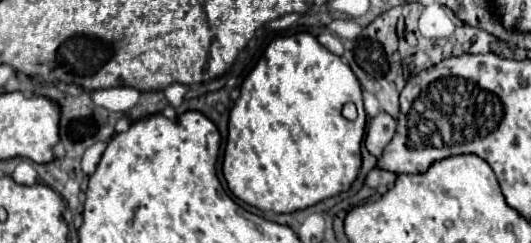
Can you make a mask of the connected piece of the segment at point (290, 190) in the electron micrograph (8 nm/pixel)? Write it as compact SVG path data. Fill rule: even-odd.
M310 33L278 37L268 45L264 57L242 83L240 97L230 111L228 143L224 153L224 177L228 181L228 189L244 203L262 211L272 209L276 213L294 213L348 191L362 165L360 145L364 129L366 111L362 107L362 87L342 57L330 53ZM350 101L358 107L356 121L342 117L342 107Z

